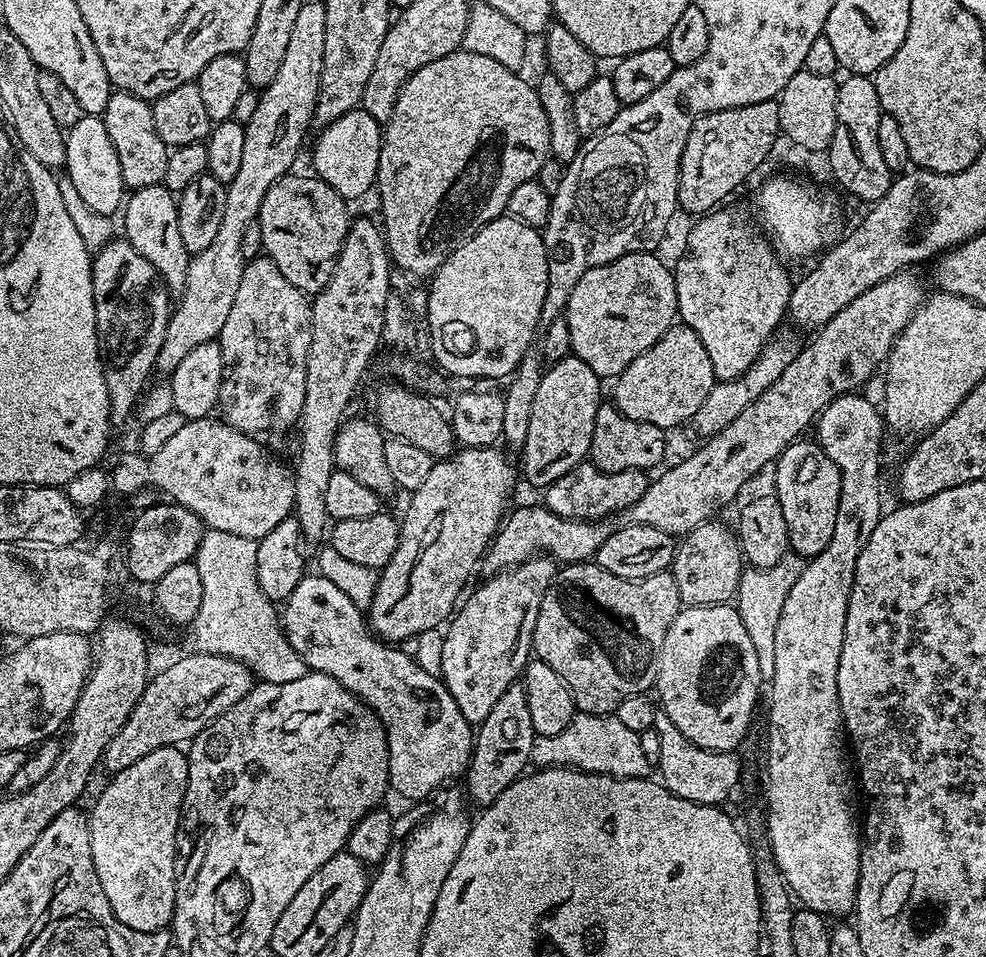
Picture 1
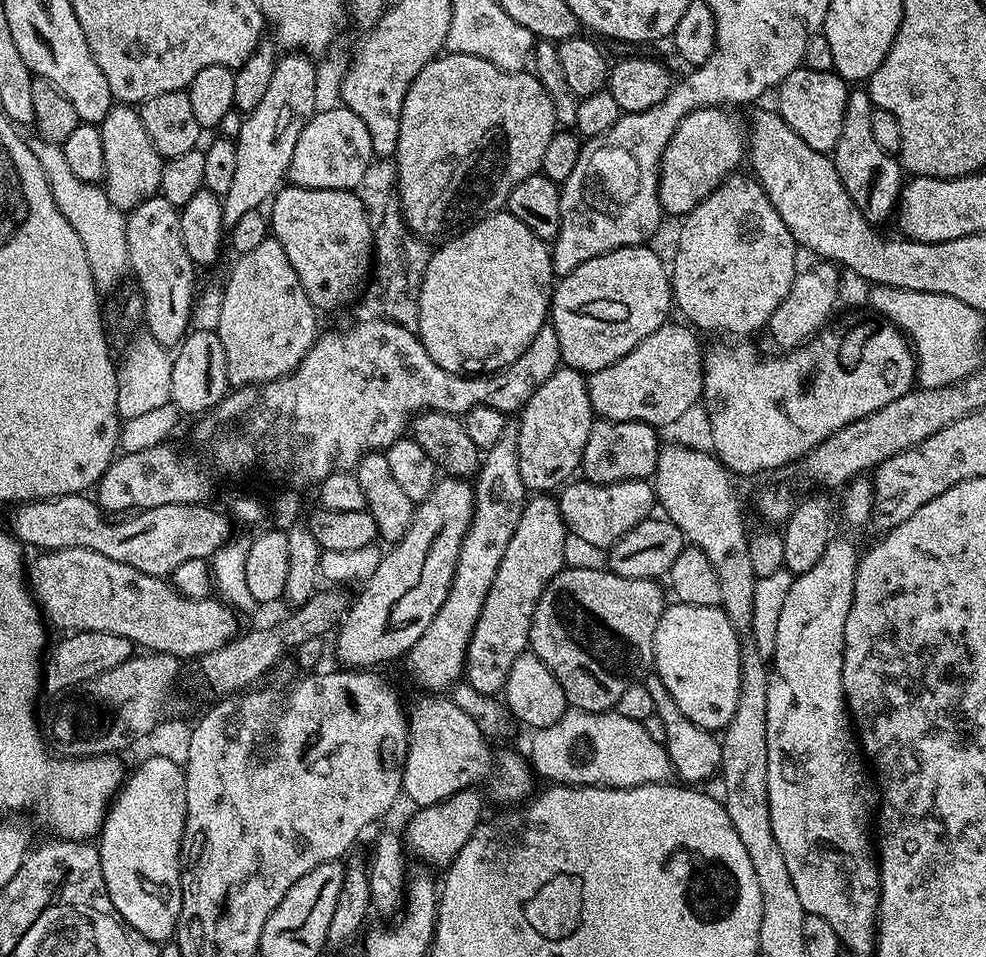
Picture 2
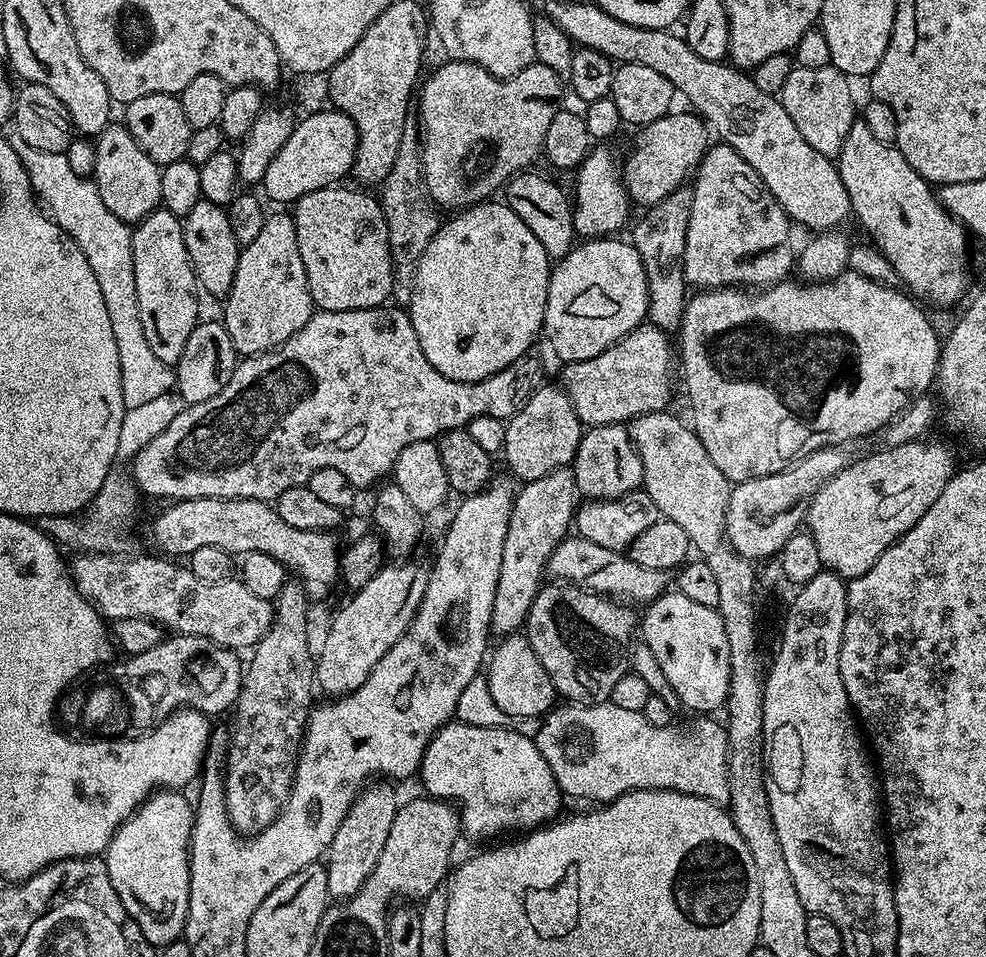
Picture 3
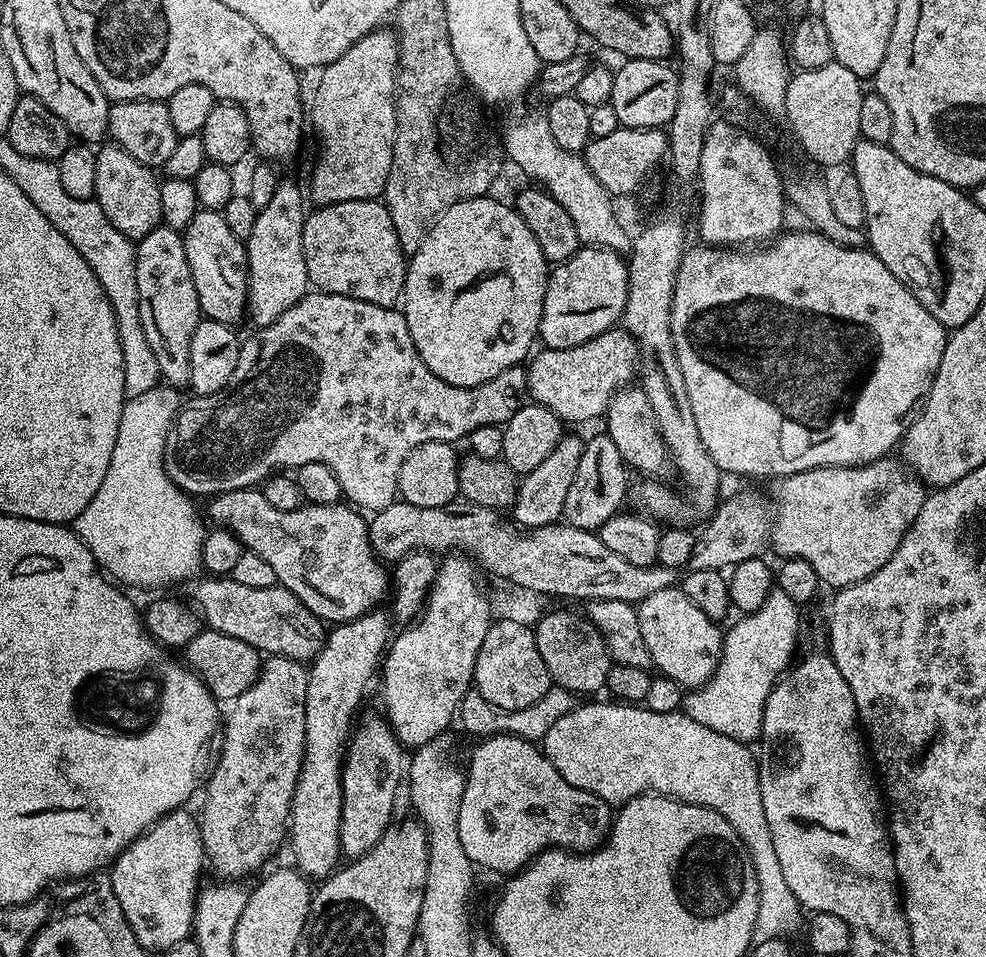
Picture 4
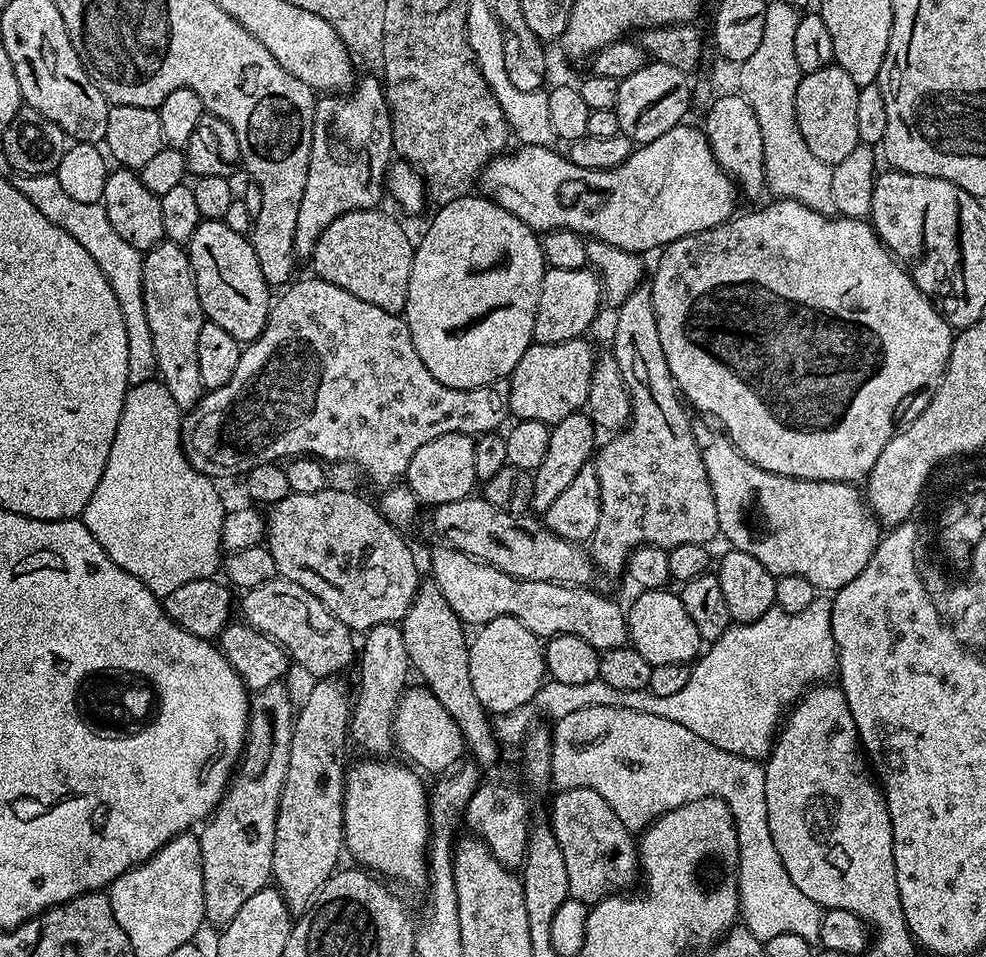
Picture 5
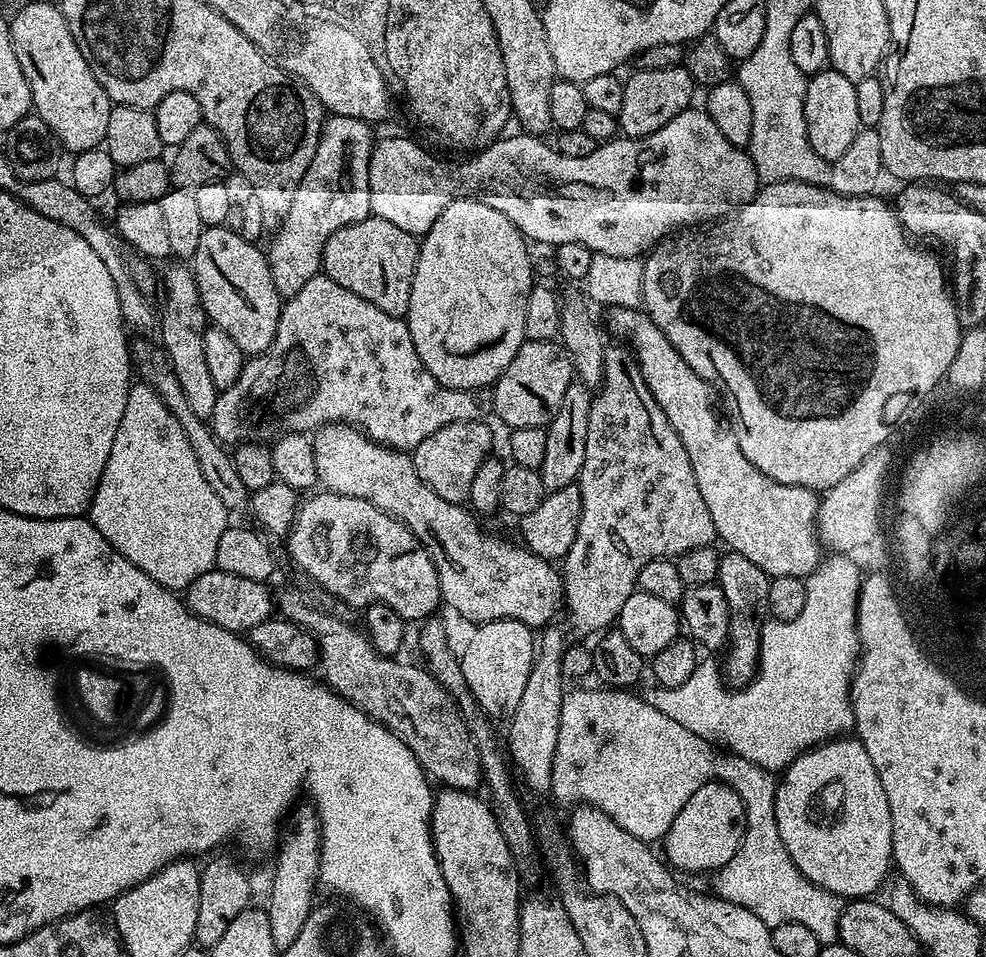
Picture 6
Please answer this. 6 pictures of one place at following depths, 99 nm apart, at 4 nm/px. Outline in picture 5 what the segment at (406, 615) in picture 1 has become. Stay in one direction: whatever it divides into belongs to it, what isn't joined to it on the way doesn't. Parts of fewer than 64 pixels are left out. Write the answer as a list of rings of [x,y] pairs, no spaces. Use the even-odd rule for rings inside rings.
[[[320,678],[315,681],[316,684],[308,692],[308,697],[304,700],[304,705],[299,705],[298,711],[294,716],[292,726],[292,745],[290,746],[290,766],[286,770],[286,782],[284,789],[280,795],[280,805],[276,811],[276,829],[274,830],[274,862],[272,863],[272,880],[275,887],[282,894],[282,898],[286,902],[289,912],[293,914],[303,914],[311,910],[314,902],[318,898],[318,894],[322,894],[322,890],[326,886],[326,882],[331,878],[333,872],[337,871],[338,865],[341,863],[340,852],[345,851],[344,847],[344,778],[346,775],[346,763],[344,764],[344,739],[349,739],[349,717],[350,717],[350,692],[340,685],[341,681],[336,678]]]

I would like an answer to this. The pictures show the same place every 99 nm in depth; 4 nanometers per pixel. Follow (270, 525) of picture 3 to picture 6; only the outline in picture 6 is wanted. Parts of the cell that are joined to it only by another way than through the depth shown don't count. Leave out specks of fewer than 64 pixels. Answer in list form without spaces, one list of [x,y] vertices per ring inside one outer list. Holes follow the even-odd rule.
[[[317,491],[309,500],[305,499],[296,510],[292,529],[288,531],[286,543],[292,560],[321,588],[332,596],[337,596],[341,605],[352,610],[365,610],[372,603],[380,601],[396,611],[405,622],[423,622],[433,615],[436,607],[441,607],[438,570],[430,554],[418,542],[409,528],[390,514],[370,506],[362,498],[350,498],[346,494]]]

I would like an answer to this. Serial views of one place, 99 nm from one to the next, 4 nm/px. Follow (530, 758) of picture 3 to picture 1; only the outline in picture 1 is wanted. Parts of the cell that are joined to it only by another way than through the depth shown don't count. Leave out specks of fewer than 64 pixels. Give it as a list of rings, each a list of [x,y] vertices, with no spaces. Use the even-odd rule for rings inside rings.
[[[305,574],[294,586],[282,608],[282,625],[290,646],[302,656],[302,661],[313,672],[334,678],[346,690],[360,697],[382,722],[388,739],[388,782],[393,793],[405,796],[408,802],[426,800],[438,786],[447,785],[455,776],[463,777],[472,758],[473,725],[462,718],[458,702],[450,694],[443,679],[435,671],[427,672],[416,664],[416,656],[377,638],[365,613],[334,582],[319,574]]]

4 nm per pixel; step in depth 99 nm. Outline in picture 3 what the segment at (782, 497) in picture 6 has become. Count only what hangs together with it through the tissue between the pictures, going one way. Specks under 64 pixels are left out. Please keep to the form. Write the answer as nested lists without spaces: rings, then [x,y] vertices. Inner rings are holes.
[[[921,438],[911,440],[902,446],[880,446],[877,452],[864,456],[861,460],[853,459],[842,471],[834,474],[818,494],[814,494],[812,504],[808,508],[806,517],[807,531],[811,532],[814,542],[818,542],[818,554],[820,563],[827,571],[837,572],[845,581],[858,578],[866,574],[882,558],[882,554],[900,539],[930,506],[938,499],[938,494],[946,490],[946,486],[952,481],[952,477],[958,471],[956,456],[940,440],[928,440]]]

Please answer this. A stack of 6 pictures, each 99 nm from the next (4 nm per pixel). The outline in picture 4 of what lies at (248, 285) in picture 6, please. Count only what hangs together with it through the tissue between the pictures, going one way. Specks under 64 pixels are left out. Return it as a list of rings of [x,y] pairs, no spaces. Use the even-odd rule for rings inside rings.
[[[201,210],[194,214],[194,222],[190,222],[190,226],[185,228],[183,233],[184,249],[186,250],[186,258],[190,262],[190,274],[194,278],[194,290],[198,290],[198,302],[200,303],[201,313],[209,320],[217,320],[223,324],[230,324],[233,326],[239,325],[239,320],[245,319],[248,311],[248,250],[243,239],[235,236],[229,226],[224,221],[223,212],[210,212],[207,210]]]

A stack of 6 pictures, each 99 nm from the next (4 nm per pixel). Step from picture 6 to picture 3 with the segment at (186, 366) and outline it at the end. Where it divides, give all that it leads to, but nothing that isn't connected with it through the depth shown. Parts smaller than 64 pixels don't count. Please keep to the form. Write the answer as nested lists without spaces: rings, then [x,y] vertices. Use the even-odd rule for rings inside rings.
[[[162,206],[155,208],[145,220],[141,220],[132,228],[132,245],[134,246],[134,286],[138,286],[138,315],[142,317],[142,330],[146,333],[146,343],[149,344],[150,350],[154,350],[157,358],[174,366],[178,358],[182,358],[182,350],[186,350],[186,342],[201,319],[200,300],[196,297],[198,285],[190,262],[190,254],[186,250],[181,217],[170,214],[170,210]]]

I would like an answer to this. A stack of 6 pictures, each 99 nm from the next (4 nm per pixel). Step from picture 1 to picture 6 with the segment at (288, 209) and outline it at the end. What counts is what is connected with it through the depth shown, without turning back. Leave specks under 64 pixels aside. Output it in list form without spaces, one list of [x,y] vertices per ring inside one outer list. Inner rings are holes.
[[[370,215],[362,222],[334,230],[324,247],[323,275],[338,286],[348,288],[358,298],[366,298],[378,310],[391,316],[407,317],[414,270],[418,262],[420,245],[417,237],[406,230],[386,222],[386,218]]]

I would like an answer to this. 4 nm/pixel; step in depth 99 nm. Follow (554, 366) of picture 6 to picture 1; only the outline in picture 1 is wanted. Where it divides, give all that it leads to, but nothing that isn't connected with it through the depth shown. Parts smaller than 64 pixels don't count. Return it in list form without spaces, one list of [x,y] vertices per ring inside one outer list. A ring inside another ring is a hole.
[[[680,322],[668,328],[650,350],[638,354],[638,358],[615,377],[613,384],[616,385],[612,388],[611,403],[626,414],[626,418],[676,430],[684,426],[680,424],[687,425],[691,421],[711,388],[717,384],[717,379],[710,354],[706,354],[706,346],[702,346],[702,338]]]

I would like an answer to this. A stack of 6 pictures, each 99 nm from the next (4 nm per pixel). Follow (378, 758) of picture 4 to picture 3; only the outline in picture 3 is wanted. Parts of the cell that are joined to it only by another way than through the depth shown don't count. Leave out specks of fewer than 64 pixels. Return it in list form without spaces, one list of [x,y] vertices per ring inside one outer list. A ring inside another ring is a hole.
[[[388,782],[369,783],[350,806],[346,818],[342,818],[338,834],[334,834],[334,842],[330,842],[326,853],[326,886],[333,901],[343,902],[358,894],[374,866],[378,866],[378,854],[382,854],[382,846],[386,846],[398,807],[396,792],[391,786]]]

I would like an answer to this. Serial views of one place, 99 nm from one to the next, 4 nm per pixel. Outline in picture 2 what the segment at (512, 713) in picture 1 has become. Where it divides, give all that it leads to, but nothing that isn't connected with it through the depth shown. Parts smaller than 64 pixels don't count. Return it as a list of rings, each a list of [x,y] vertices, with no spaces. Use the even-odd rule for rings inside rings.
[[[475,787],[463,788],[452,796],[447,796],[437,804],[425,808],[417,807],[416,813],[408,820],[408,825],[402,828],[402,841],[405,849],[412,852],[420,860],[425,860],[427,867],[432,870],[447,869],[454,862],[458,850],[470,842],[474,830],[485,819],[484,800],[479,796]]]

